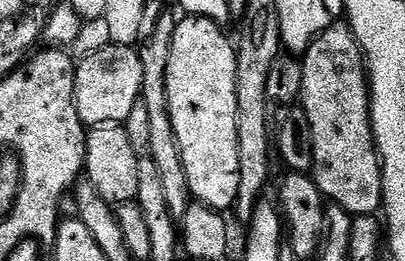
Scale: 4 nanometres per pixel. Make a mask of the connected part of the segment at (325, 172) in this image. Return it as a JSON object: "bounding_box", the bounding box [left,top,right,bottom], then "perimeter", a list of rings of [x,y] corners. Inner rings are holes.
{"bounding_box":[299,21,383,216],"perimeter":[[[344,21],[318,34],[300,59],[303,68],[303,88],[299,103],[309,121],[313,141],[313,169],[311,177],[321,193],[332,205],[341,206],[354,216],[376,215],[383,206],[383,180],[377,144],[373,141],[373,122],[369,118],[369,79],[361,48],[357,45],[353,29]]]}

